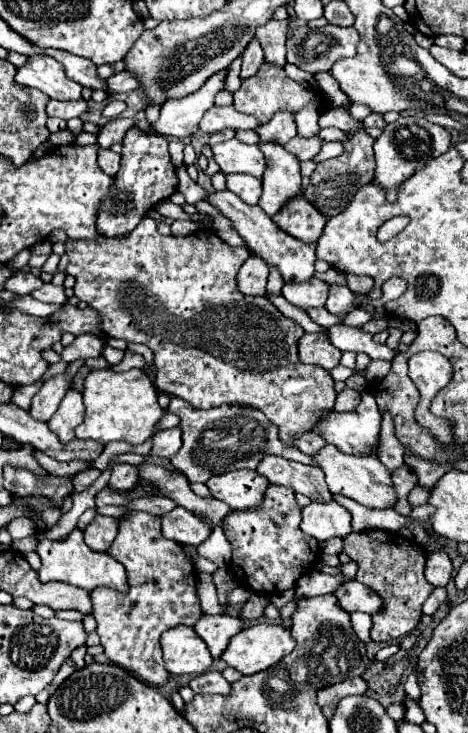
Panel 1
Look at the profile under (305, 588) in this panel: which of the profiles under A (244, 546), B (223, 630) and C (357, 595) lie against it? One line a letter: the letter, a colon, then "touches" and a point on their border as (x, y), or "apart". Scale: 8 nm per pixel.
A: touches (302, 575)
B: apart
C: touches (340, 585)

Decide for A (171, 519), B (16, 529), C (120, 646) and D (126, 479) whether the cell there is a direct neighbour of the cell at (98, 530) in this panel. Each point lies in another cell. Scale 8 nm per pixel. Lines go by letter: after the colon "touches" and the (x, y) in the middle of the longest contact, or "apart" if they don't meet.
A: apart
B: apart
C: touches (115, 536)
D: apart

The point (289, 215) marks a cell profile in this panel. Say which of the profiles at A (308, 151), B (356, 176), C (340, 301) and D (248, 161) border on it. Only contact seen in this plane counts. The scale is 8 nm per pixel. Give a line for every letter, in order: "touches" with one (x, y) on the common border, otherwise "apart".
A: apart
B: touches (314, 207)
C: apart
D: apart

